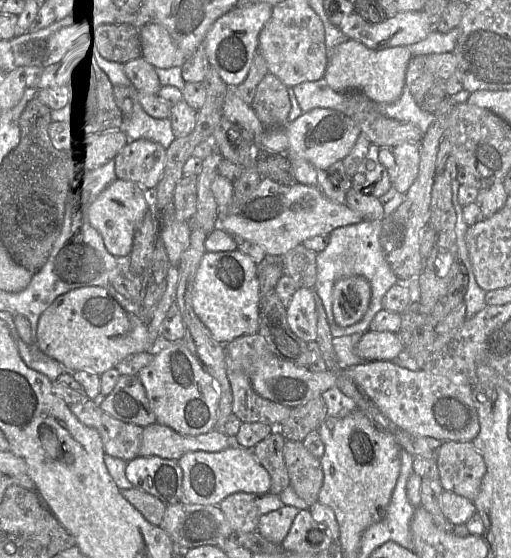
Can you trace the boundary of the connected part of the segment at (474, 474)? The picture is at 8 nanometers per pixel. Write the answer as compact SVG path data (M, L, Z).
M443 441L436 450L436 461L443 489L473 502L480 491L486 464L472 442Z

